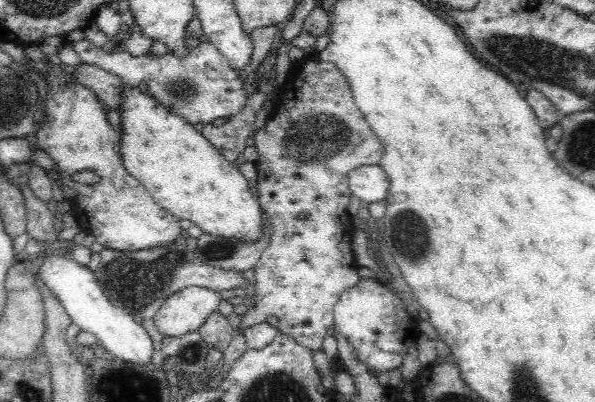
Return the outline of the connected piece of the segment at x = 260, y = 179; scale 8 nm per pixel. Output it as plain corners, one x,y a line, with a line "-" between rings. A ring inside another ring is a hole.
318,55
304,58
302,61
298,61
292,64
289,77
283,84
280,95
274,104
273,113
271,118
267,121
259,122
256,126
252,136
250,138
251,145
257,151
258,158
254,162
257,170
257,189
259,192
259,204
263,206
263,210
266,214
271,216
271,226
273,231
271,232
270,244
264,250
263,255
260,258
256,267
254,267
256,282
252,284
253,290
255,290
255,307
254,309
248,309
246,314
242,317
242,326
248,328
254,324
264,322
268,316
276,316
280,319
278,324
279,332
289,334
294,340
298,340
300,344
303,344
306,348
311,348
316,351
322,346
322,341
328,334
328,326
333,324
335,316
333,313
336,303
339,301
340,295
348,289
354,288
359,283
359,276
357,268
359,267
355,263
354,253
350,243
352,242
352,235
354,234
353,223
355,219
346,211
348,206
348,199
351,196
351,190
349,189
349,172
352,169
364,166
364,165
378,165
385,154
385,148
378,138
378,135
370,129
366,118
364,118
363,112
359,109
359,106
353,99
351,86
347,81
347,76
340,72
340,69
334,63
319,61
-
298,214
305,214
304,219
298,219

